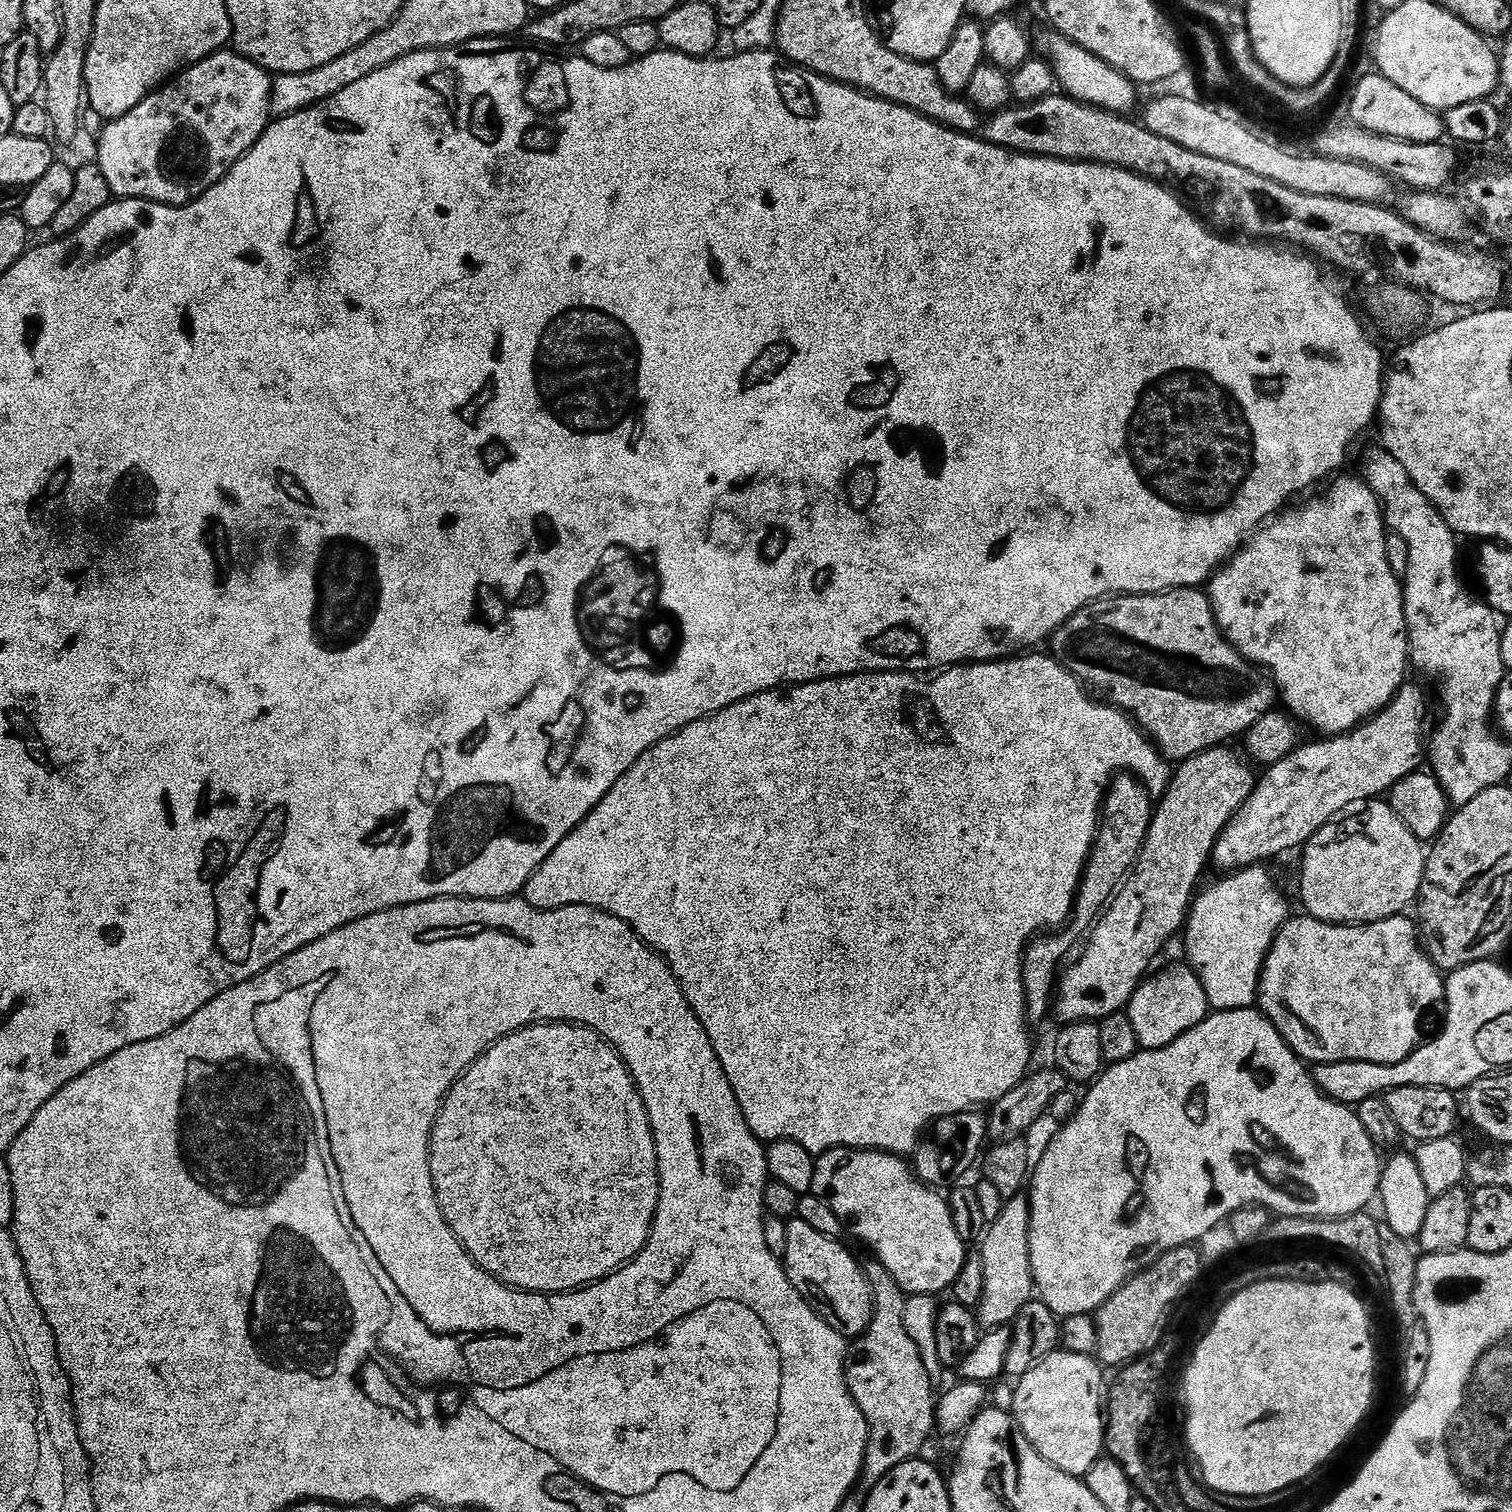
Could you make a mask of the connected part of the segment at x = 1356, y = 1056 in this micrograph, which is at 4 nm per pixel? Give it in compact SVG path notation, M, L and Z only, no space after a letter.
M1307 914L1293 915L1284 921L1278 930L1274 942L1264 959L1260 971L1260 986L1258 989L1258 1007L1269 1022L1282 1034L1282 1038L1296 1052L1301 1060L1309 1065L1325 1064L1326 1062L1378 1062L1379 1064L1397 1064L1405 1060L1409 1054L1416 1051L1421 1043L1420 1019L1427 1008L1443 1001L1446 996L1446 980L1439 968L1433 964L1427 951L1422 947L1418 928L1407 919L1407 915L1391 916L1373 924L1327 924Z

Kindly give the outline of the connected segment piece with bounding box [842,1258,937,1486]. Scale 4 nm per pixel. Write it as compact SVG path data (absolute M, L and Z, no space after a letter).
M872 1258L869 1264L863 1265L868 1285L872 1291L872 1320L868 1328L860 1336L855 1337L852 1349L844 1360L842 1378L848 1383L848 1393L854 1398L856 1408L862 1410L864 1421L868 1424L868 1445L864 1455L863 1483L871 1486L878 1483L894 1466L902 1466L902 1462L915 1460L921 1455L924 1443L934 1436L937 1397L932 1396L933 1377L926 1374L926 1366L922 1362L922 1354L906 1334L904 1322L904 1302L906 1293L894 1282L890 1270L882 1266L880 1261Z

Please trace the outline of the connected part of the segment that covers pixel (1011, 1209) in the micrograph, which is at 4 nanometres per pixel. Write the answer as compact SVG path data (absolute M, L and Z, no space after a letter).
M1021 1194L1003 1201L999 1206L1001 1208L996 1221L993 1224L991 1221L987 1225L978 1244L980 1247L978 1259L984 1275L978 1320L988 1330L1011 1325L1016 1315L1022 1310L1022 1306L1026 1306L1034 1296L1032 1267L1028 1257L1029 1197Z

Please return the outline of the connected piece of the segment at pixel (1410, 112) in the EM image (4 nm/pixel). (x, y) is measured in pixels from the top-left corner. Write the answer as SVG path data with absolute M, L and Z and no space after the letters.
M1376 70L1357 82L1356 89L1352 92L1352 101L1348 104L1348 116L1357 128L1370 130L1370 134L1382 134L1386 138L1398 138L1402 142L1438 144L1446 136L1441 113L1422 106L1418 98L1410 98L1402 86L1394 86L1390 78L1380 75Z

